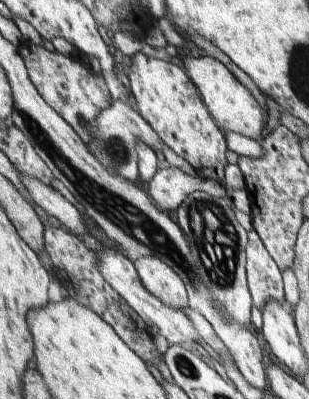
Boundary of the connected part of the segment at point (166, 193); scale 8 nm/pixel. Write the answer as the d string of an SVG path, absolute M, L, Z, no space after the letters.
M178 167L159 169L147 183L147 192L151 200L162 210L171 212L195 191L205 191L216 197L227 195L222 183L201 176L193 177Z

